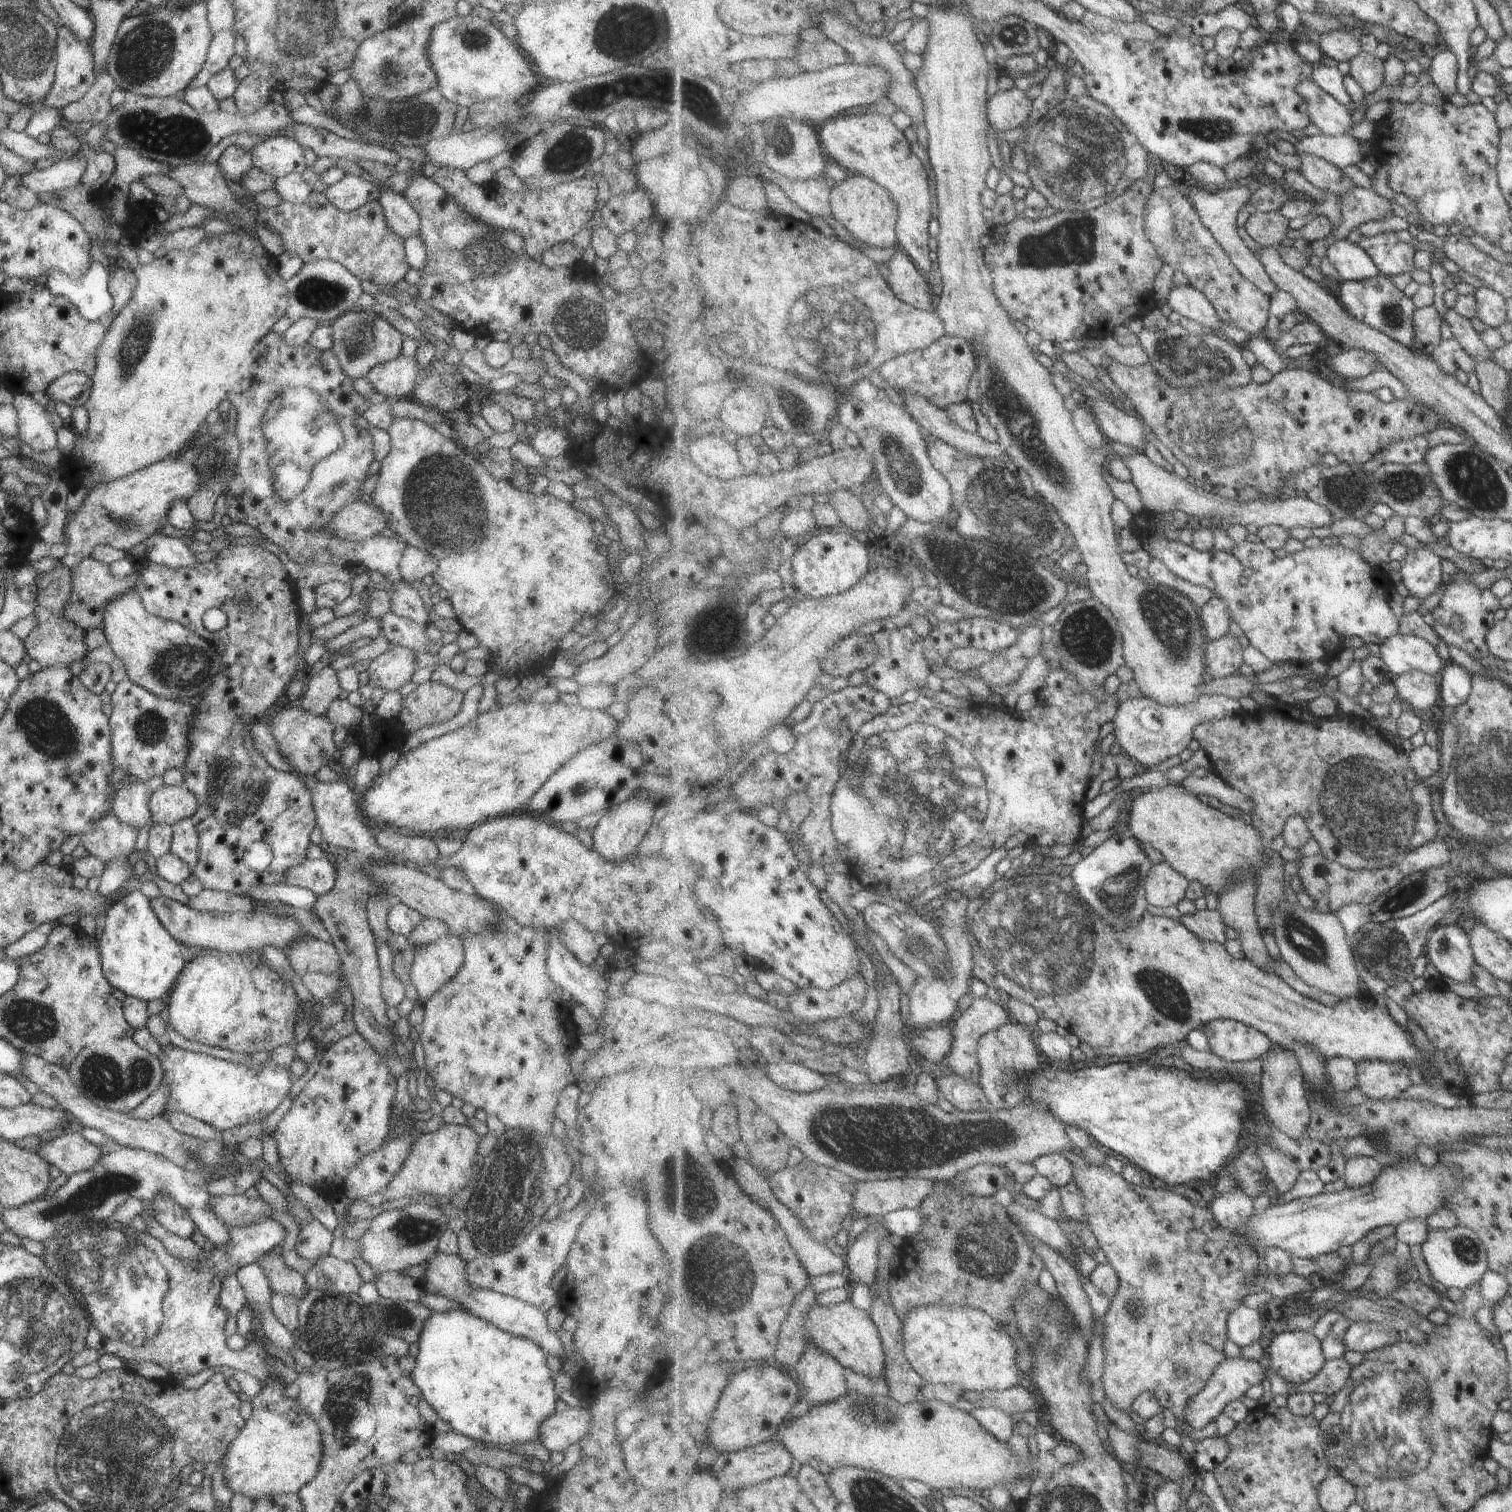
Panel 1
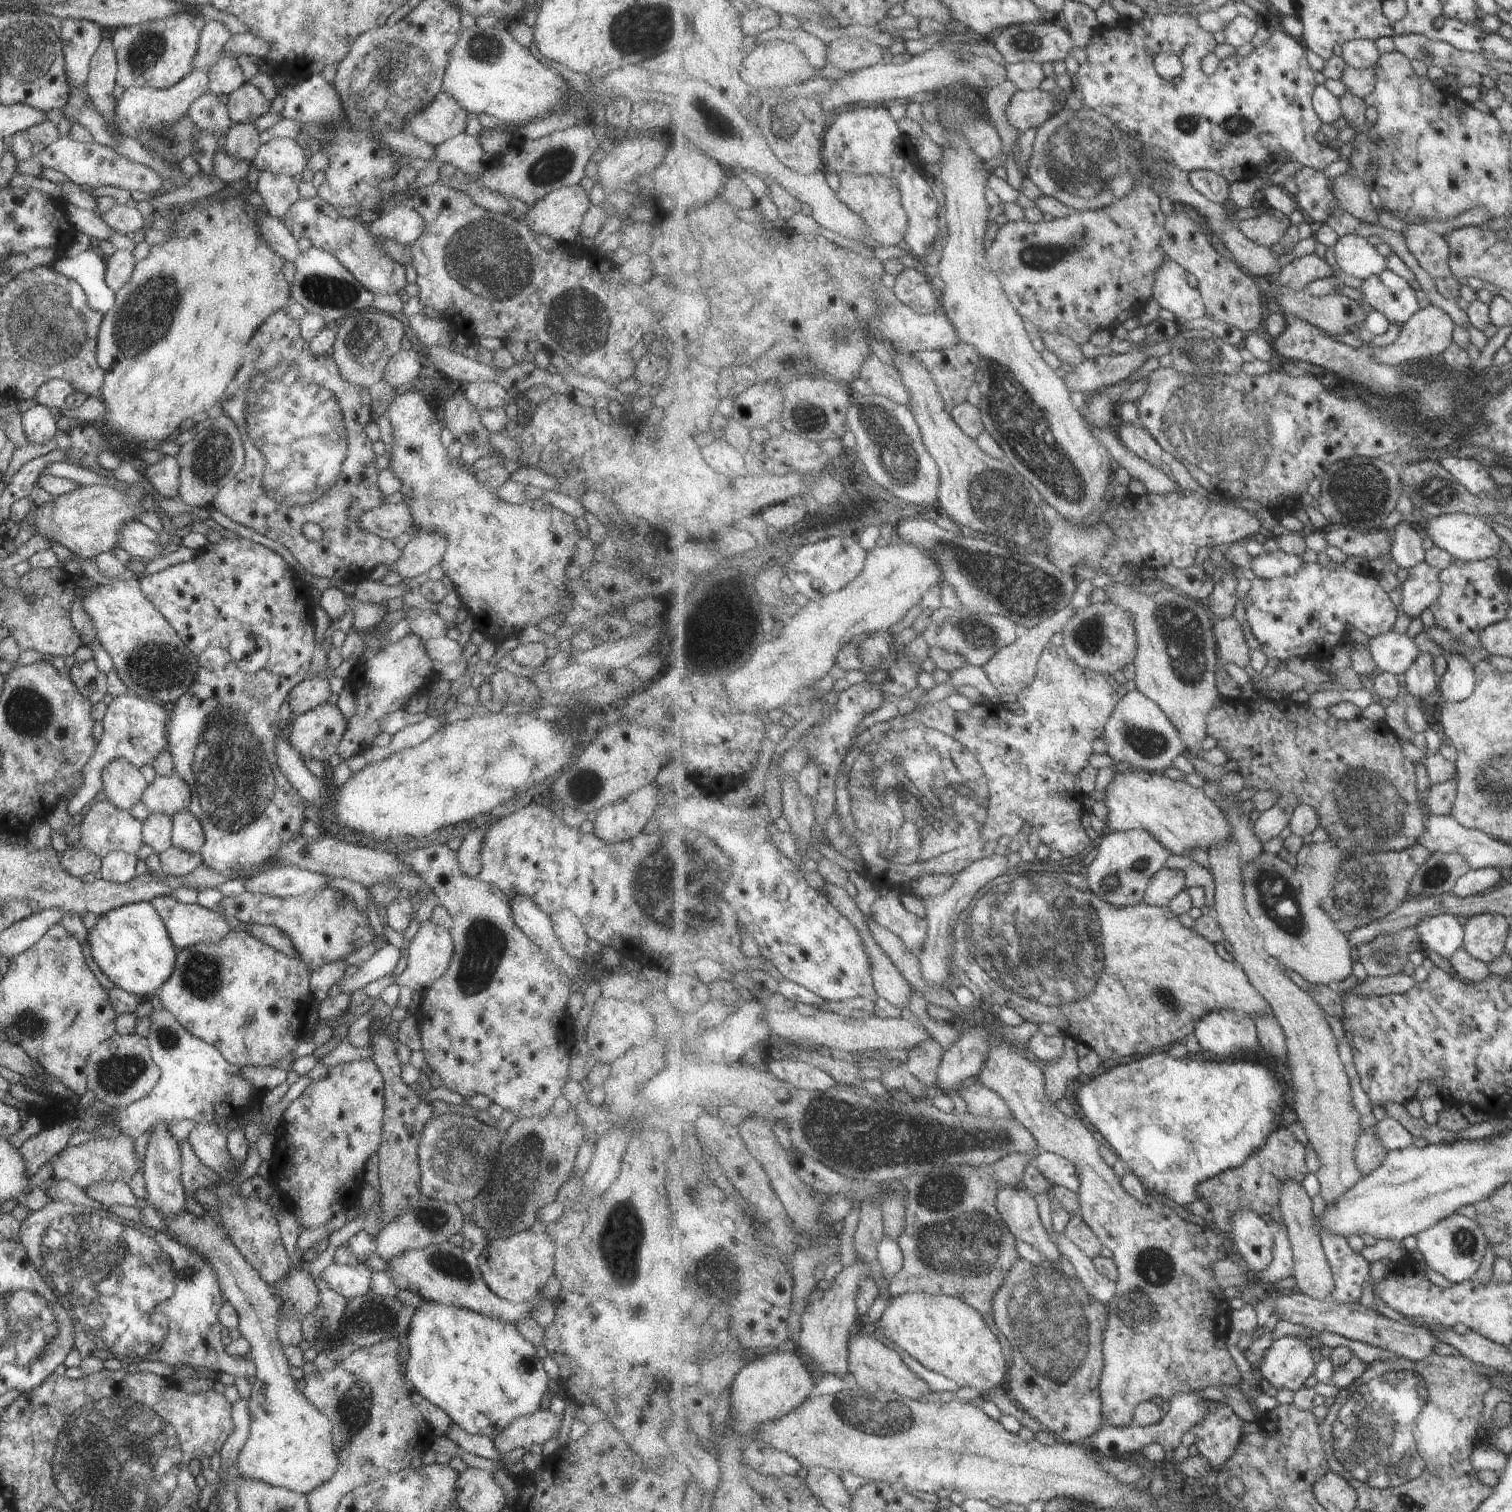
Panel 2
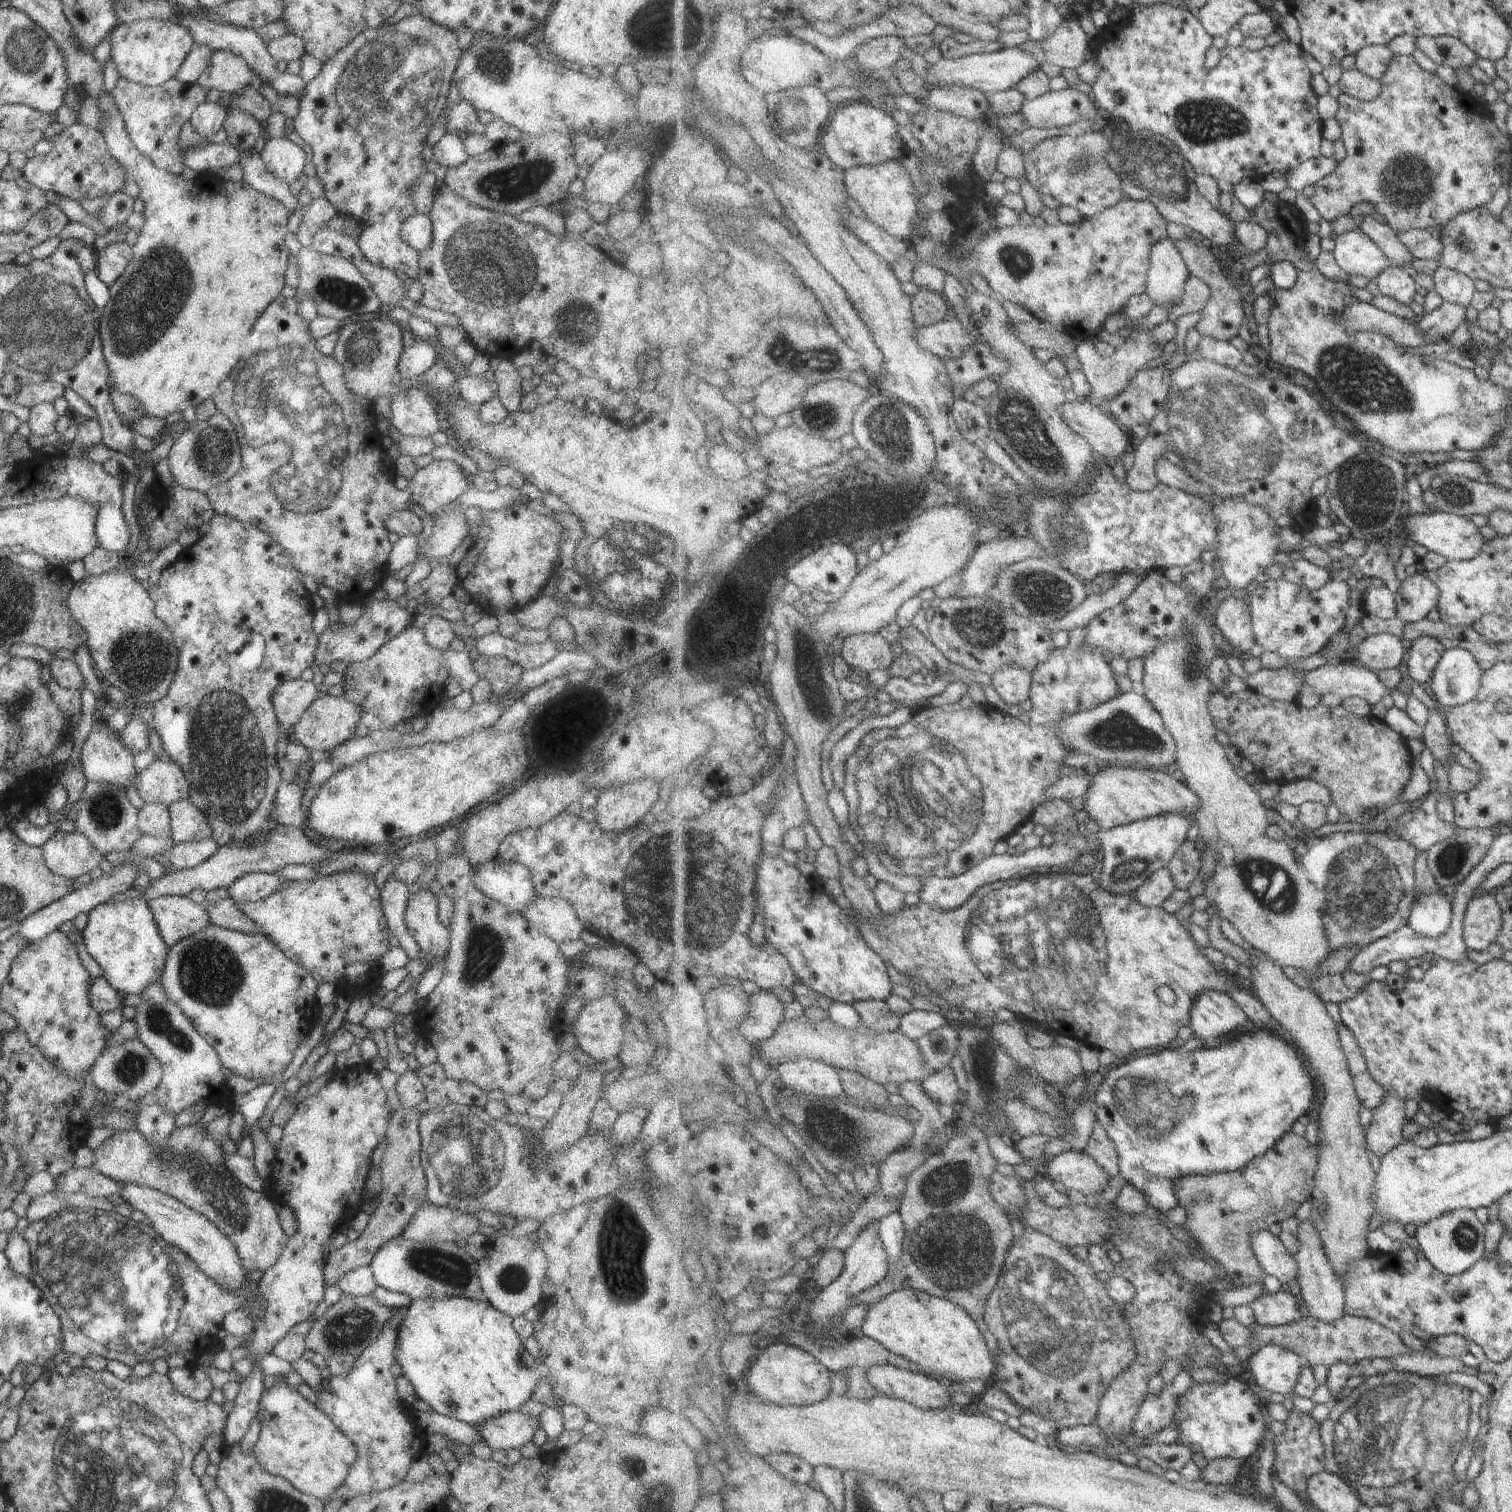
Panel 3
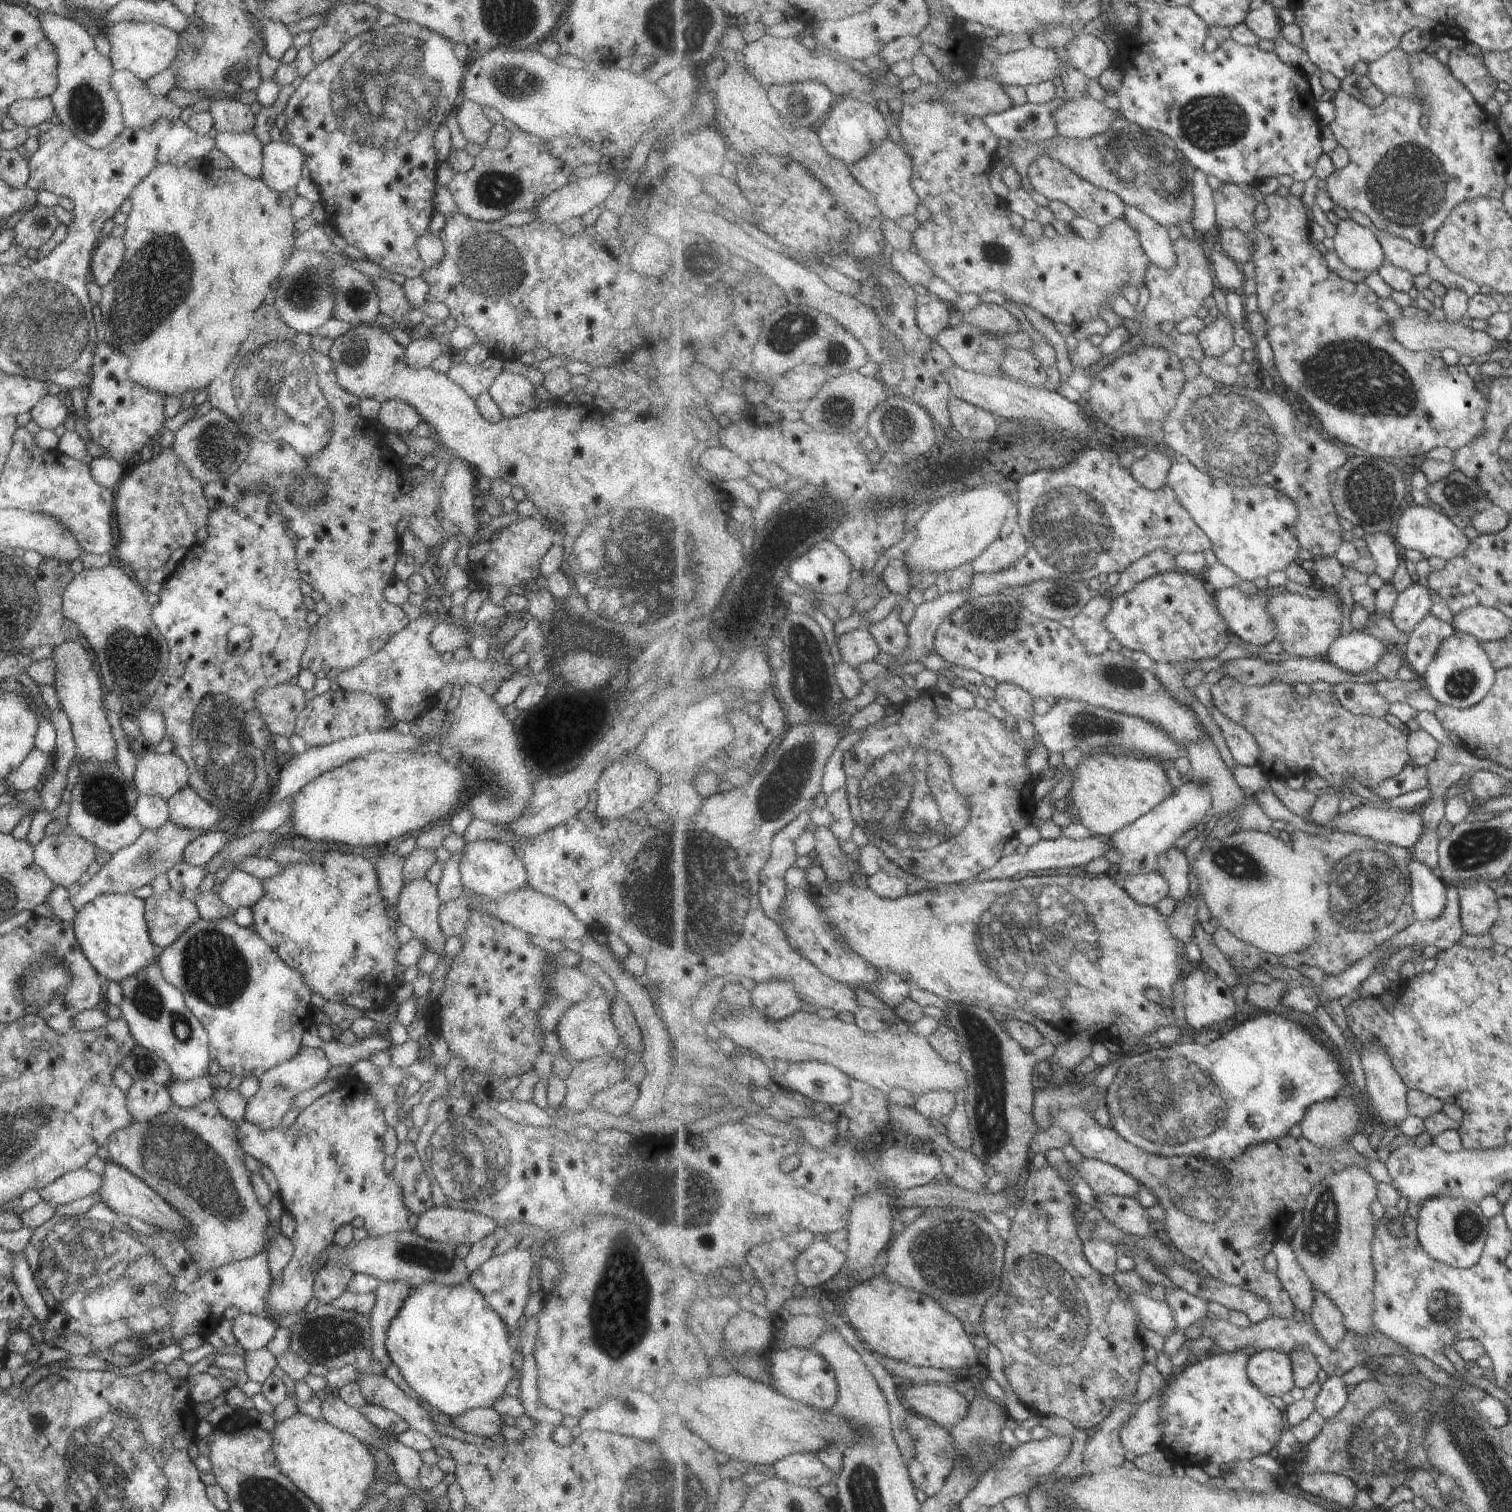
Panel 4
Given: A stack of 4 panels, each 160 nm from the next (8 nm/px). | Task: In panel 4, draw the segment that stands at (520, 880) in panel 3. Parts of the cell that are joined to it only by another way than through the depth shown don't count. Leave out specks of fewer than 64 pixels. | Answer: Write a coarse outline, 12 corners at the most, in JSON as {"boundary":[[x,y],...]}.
{"boundary":[[467,844],[460,860],[465,892],[498,900],[527,885],[512,847]]}

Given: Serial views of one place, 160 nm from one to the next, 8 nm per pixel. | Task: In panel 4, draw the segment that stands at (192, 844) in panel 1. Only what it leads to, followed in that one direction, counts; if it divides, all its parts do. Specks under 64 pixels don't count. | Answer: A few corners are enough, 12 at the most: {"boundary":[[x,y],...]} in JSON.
{"boundary":[[192,786],[167,800],[169,818],[186,829],[211,831],[222,812]]}

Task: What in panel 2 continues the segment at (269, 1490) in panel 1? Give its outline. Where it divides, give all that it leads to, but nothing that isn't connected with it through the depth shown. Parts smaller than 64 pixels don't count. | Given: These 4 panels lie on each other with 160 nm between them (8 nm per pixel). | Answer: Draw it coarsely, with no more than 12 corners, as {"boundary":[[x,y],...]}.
{"boundary":[[208,1213],[169,1236],[207,1258],[257,1366],[240,1476],[307,1495],[339,1465],[277,1335],[281,1301]]}

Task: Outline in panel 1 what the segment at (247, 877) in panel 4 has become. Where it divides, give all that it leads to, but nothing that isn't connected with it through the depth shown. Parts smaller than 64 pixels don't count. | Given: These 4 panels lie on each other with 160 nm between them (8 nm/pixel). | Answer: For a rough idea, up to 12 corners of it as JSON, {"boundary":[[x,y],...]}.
{"boundary":[[326,857],[304,859],[284,884],[326,894],[335,868]]}

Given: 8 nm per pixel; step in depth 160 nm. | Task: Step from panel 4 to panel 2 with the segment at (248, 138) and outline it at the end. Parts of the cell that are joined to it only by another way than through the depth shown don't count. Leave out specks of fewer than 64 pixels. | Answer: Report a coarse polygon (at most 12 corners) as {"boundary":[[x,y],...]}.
{"boundary":[[261,171],[255,190],[280,220],[301,198],[294,177]]}

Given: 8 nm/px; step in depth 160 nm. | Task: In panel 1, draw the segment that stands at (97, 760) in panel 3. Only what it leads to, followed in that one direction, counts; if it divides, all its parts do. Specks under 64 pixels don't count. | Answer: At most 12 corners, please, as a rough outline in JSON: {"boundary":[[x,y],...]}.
{"boundary":[[145,781],[116,786],[110,810],[137,829],[151,821]]}

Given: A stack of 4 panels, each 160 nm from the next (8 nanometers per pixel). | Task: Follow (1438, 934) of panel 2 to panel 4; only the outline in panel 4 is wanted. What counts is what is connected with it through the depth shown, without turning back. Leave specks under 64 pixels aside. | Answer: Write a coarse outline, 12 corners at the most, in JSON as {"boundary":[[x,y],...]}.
{"boundary":[[1415,852],[1413,904],[1417,919],[1439,918],[1450,885]]}

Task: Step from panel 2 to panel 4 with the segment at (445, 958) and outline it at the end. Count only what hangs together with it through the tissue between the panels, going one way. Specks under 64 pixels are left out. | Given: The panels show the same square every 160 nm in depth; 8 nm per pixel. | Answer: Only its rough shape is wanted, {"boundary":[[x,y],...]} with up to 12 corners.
{"boundary":[[424,877],[405,884],[394,909],[426,948],[447,940],[439,924],[437,886]]}

